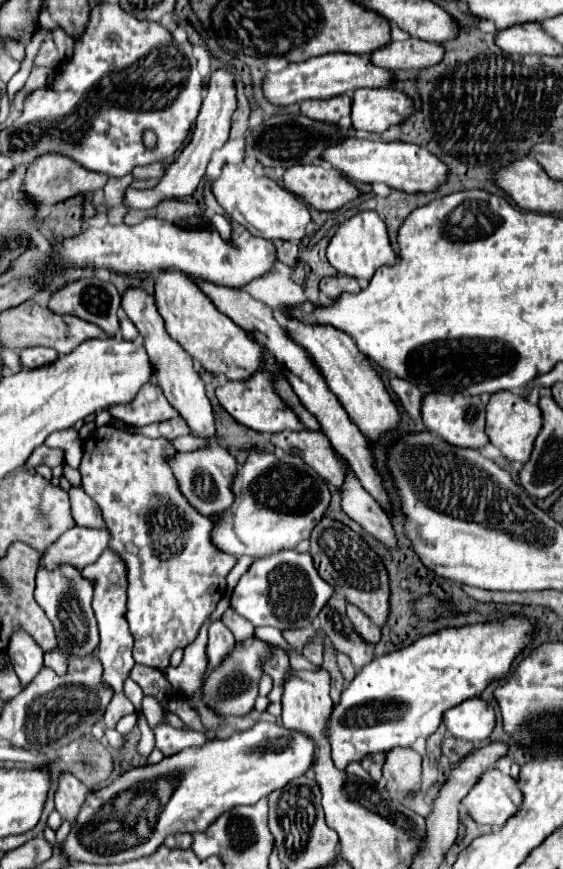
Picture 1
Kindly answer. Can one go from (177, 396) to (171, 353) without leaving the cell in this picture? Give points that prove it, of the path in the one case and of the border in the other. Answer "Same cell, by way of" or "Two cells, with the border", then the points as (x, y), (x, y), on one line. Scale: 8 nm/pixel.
Same cell, by way of (182, 374)

